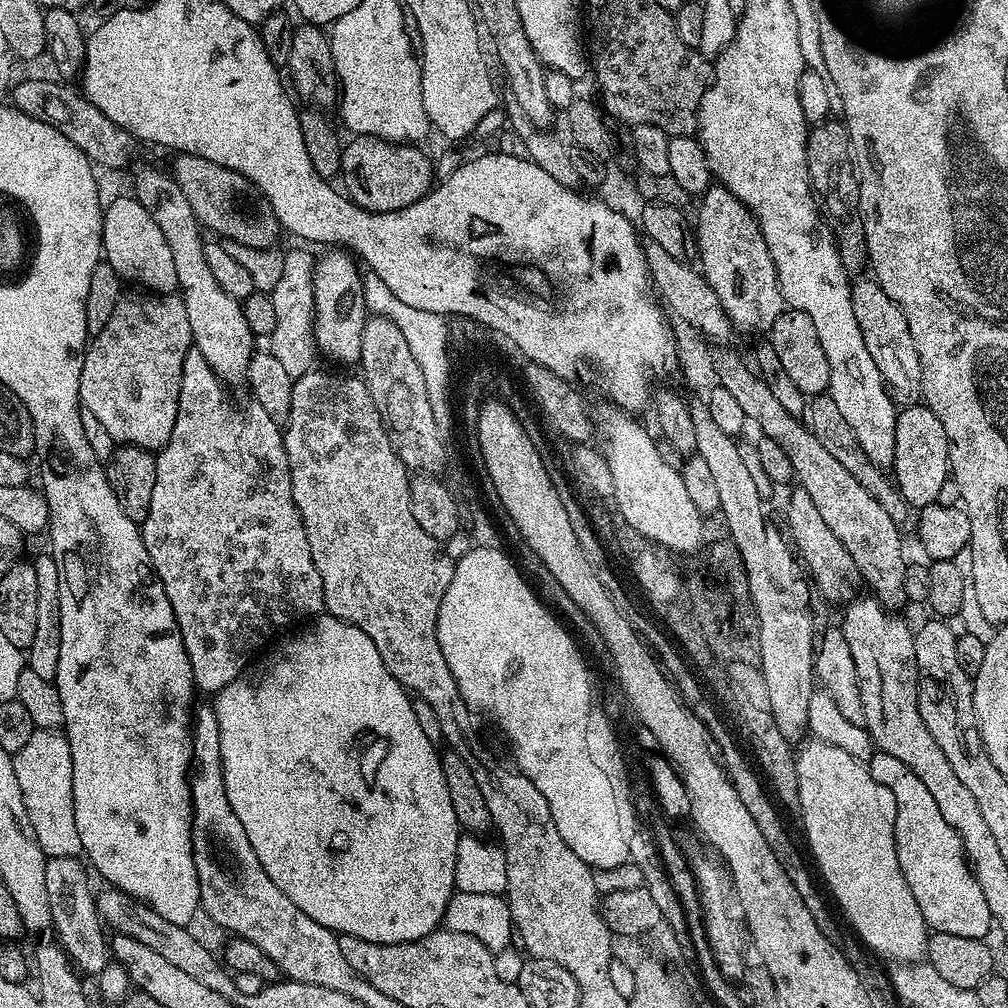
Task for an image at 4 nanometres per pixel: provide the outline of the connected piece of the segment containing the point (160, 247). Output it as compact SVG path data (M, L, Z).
M132 194L120 196L103 205L100 222L100 242L102 254L107 263L125 283L132 282L144 286L157 295L169 295L177 287L177 274L170 249L158 230L158 225Z

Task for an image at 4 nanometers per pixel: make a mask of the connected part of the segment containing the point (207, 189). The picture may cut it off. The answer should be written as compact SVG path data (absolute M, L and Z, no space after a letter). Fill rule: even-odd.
M180 154L175 159L170 175L190 202L190 209L201 229L209 228L220 235L217 237L242 242L242 246L272 248L275 245L275 240L282 236L280 224L267 200L245 176L194 154Z

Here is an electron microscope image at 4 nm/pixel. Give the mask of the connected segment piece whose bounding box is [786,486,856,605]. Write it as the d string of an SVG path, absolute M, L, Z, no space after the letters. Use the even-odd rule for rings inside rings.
M799 486L793 487L792 490L793 492L788 496L787 539L790 541L795 555L806 565L807 575L810 577L815 591L817 593L820 591L825 596L823 598L825 601L831 602L833 605L840 603L843 605L854 596L851 580L856 572L854 562L850 558L846 546L842 546L842 542L838 542L834 530L830 530L830 526L826 526L826 521L823 520L822 514L814 506L810 494L806 494L806 490Z

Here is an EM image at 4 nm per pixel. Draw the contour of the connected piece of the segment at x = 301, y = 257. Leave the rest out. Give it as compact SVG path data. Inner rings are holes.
M292 248L287 253L283 253L282 274L278 282L270 293L274 306L274 328L266 340L267 351L272 352L274 358L278 358L278 363L286 370L286 374L293 378L306 374L313 367L312 356L314 357L314 341L312 338L312 266L314 256L308 252L303 252L300 248Z

